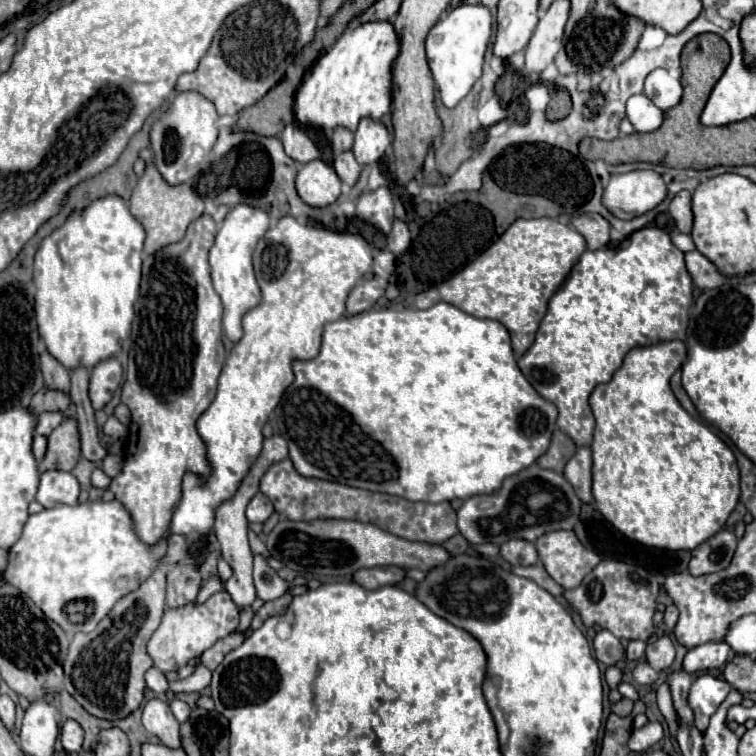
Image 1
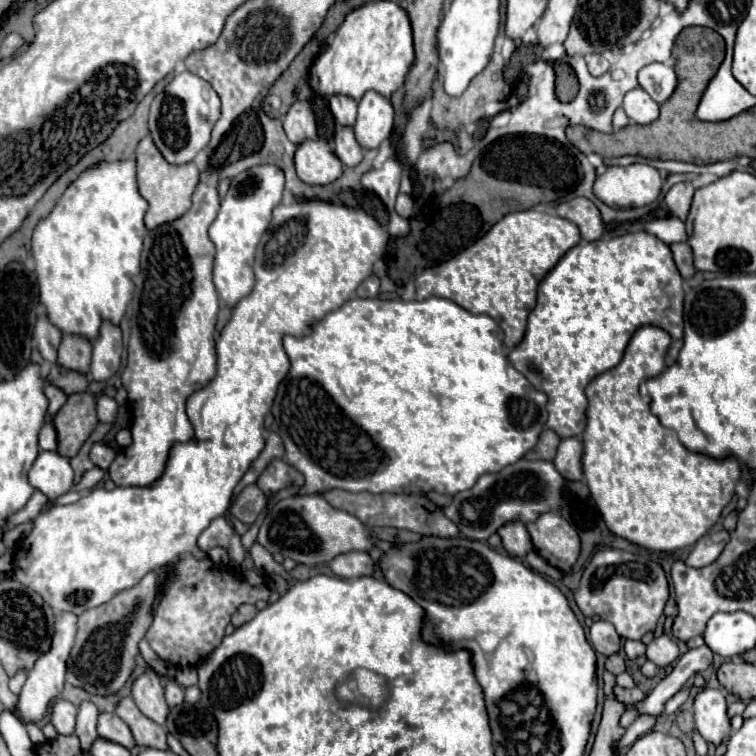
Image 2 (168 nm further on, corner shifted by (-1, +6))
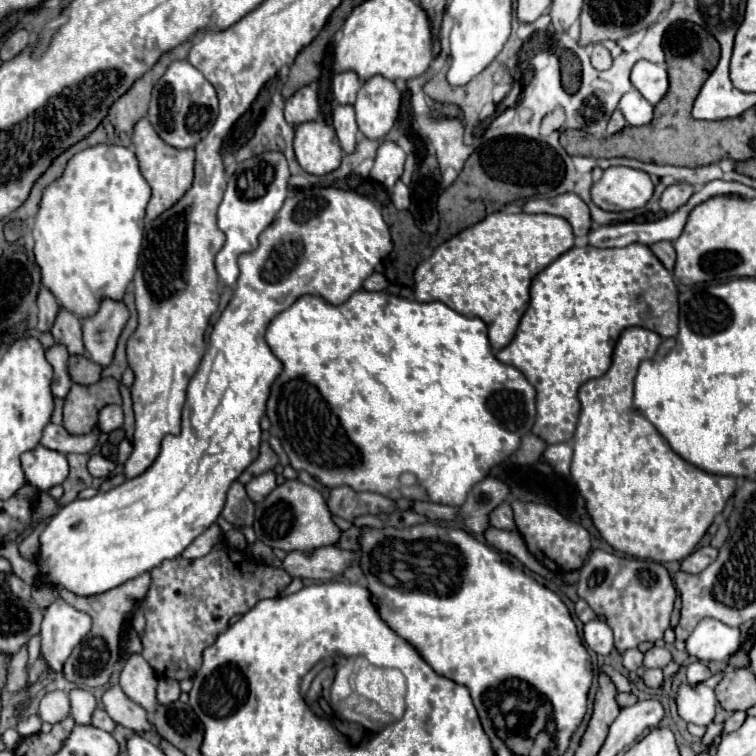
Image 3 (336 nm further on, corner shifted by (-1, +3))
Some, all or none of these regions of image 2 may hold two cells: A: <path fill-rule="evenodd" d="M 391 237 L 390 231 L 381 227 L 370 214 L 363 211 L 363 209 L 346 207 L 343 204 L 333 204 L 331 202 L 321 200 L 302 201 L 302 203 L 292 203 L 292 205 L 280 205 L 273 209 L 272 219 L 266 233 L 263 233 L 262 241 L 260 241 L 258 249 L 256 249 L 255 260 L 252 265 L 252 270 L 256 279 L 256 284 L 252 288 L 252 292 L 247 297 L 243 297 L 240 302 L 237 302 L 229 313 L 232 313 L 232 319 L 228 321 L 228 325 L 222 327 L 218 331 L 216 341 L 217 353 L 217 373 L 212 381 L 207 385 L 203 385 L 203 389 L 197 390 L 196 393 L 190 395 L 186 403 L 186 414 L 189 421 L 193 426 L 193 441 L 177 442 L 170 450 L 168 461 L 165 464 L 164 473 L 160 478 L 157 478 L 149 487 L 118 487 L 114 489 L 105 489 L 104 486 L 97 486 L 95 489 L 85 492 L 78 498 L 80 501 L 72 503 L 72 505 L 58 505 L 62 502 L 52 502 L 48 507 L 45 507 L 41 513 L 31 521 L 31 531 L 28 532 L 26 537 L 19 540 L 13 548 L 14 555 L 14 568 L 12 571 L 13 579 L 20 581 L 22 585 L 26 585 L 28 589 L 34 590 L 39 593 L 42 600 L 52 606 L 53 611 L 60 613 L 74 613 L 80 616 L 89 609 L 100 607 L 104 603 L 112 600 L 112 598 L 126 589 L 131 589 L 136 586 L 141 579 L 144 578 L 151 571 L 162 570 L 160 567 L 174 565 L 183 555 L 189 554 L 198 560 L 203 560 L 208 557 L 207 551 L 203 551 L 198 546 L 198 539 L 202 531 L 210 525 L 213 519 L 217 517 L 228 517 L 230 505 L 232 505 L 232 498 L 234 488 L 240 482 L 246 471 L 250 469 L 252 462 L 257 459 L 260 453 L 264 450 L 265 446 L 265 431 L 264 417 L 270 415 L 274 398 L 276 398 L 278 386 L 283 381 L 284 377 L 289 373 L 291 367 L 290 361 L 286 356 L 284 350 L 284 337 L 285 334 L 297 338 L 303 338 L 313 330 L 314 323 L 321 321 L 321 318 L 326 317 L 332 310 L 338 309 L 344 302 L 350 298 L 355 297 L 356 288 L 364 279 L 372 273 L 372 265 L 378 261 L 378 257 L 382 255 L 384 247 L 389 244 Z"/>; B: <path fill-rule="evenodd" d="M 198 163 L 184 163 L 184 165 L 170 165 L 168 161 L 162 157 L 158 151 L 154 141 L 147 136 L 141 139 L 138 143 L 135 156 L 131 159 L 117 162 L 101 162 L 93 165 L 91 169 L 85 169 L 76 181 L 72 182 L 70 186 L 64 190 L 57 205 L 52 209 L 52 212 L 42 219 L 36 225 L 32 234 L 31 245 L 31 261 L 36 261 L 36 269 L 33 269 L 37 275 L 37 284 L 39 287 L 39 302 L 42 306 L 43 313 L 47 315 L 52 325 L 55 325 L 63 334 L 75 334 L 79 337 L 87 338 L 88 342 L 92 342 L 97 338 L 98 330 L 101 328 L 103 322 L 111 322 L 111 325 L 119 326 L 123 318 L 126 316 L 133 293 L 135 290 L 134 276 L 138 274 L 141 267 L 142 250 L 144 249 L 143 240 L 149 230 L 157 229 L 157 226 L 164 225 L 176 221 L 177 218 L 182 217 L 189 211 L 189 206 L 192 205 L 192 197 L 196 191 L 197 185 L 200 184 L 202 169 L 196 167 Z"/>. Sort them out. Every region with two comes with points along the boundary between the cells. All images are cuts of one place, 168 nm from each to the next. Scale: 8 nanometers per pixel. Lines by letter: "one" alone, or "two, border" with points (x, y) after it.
A: one
B: two, border (134, 157), (137, 192), (147, 202), (143, 221), (148, 230)

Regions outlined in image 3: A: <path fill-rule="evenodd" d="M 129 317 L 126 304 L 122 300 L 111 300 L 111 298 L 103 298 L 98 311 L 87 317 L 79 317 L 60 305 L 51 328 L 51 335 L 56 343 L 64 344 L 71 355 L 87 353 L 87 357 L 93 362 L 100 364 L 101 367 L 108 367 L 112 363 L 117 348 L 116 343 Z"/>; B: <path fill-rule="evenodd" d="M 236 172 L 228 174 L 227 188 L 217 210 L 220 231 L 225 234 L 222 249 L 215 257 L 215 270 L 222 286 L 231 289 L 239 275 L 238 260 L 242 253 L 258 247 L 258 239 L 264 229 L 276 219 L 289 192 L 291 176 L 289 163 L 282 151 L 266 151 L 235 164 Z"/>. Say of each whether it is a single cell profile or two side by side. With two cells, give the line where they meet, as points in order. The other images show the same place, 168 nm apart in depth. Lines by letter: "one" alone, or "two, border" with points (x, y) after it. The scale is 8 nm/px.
A: two, border (81, 317), (82, 343), (85, 352)
B: one

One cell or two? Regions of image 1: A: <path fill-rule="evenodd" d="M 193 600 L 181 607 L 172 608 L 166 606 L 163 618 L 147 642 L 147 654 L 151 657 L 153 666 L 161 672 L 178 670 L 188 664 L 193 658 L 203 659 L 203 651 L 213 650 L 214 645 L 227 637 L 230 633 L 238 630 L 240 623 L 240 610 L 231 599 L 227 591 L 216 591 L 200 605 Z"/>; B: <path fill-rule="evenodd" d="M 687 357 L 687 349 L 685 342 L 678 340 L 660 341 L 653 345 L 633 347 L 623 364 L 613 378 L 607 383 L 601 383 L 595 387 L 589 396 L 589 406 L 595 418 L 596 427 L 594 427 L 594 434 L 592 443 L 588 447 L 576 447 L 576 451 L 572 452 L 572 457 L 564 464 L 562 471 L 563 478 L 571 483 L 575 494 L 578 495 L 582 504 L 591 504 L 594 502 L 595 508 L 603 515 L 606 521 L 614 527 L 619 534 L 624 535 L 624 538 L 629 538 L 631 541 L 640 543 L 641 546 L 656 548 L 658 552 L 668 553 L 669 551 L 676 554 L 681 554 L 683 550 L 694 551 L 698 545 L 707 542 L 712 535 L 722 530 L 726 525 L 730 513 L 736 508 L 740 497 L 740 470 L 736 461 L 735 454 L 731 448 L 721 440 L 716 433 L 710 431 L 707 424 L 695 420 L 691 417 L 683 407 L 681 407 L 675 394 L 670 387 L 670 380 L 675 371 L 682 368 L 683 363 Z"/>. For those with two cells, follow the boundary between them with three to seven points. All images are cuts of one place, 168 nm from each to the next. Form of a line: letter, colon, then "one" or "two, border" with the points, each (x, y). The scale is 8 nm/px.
A: one
B: two, border (590, 446), (592, 463), (591, 494), (594, 501)

